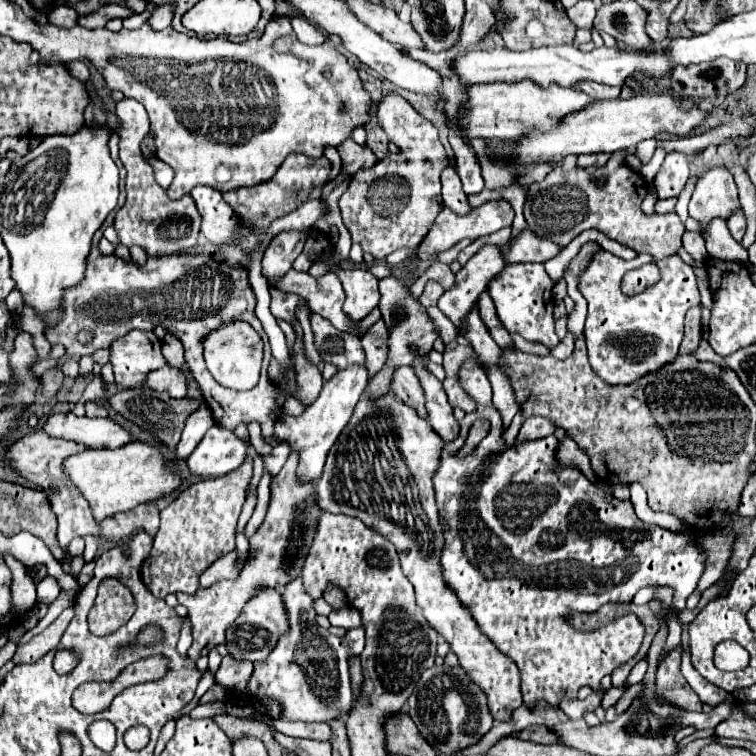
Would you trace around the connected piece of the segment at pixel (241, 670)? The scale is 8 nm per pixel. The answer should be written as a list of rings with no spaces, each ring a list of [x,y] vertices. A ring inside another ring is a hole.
[[[227,654],[215,673],[216,682],[226,689],[236,689],[233,691],[241,693],[246,688],[248,679],[253,671],[253,663],[250,661],[236,661]]]

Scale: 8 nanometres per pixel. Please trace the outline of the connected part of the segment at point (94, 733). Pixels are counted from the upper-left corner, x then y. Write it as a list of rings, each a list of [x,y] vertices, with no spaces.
[[[94,721],[88,727],[88,735],[90,741],[102,751],[110,751],[116,745],[116,729],[110,721]]]

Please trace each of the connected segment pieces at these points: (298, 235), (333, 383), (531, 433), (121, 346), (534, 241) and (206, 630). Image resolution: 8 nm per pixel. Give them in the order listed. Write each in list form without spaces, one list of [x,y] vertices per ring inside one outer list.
[[[284,231],[278,233],[270,249],[262,257],[262,275],[268,281],[270,289],[276,289],[276,281],[292,269],[292,261],[302,253],[306,235],[302,231]]]
[[[352,365],[348,369],[338,371],[330,381],[324,383],[322,393],[318,395],[318,399],[300,415],[300,417],[292,417],[292,415],[282,415],[276,421],[276,429],[274,429],[274,437],[278,441],[288,441],[292,445],[292,449],[296,449],[300,453],[300,465],[298,465],[298,477],[302,481],[316,481],[322,475],[324,469],[324,461],[326,455],[330,451],[330,447],[334,445],[334,441],[338,439],[340,431],[346,427],[346,423],[350,421],[350,415],[354,411],[354,405],[358,403],[358,399],[364,395],[366,391],[366,381],[368,381],[368,371],[366,367],[358,367]]]
[[[532,416],[526,419],[520,427],[518,433],[518,441],[526,441],[526,439],[538,439],[538,437],[546,437],[555,431],[554,424],[547,418],[540,416]]]
[[[130,331],[116,339],[110,349],[116,385],[122,389],[142,387],[150,371],[166,365],[160,353],[160,339],[152,331]]]
[[[524,229],[512,245],[504,247],[504,259],[508,263],[546,263],[550,257],[556,257],[560,249],[558,243],[546,241],[536,233],[530,233],[530,229]]]
[[[292,453],[284,469],[272,479],[272,485],[270,485],[272,497],[270,497],[266,519],[258,527],[258,531],[250,537],[250,559],[246,561],[238,579],[218,581],[208,589],[198,589],[198,593],[194,595],[176,593],[178,603],[182,603],[188,609],[188,617],[192,623],[194,641],[188,651],[188,657],[192,661],[196,661],[206,649],[224,643],[226,627],[236,621],[246,601],[254,597],[254,589],[258,589],[258,585],[268,585],[266,589],[282,591],[282,585],[298,577],[298,573],[302,571],[306,553],[310,551],[310,545],[314,543],[314,533],[318,529],[318,517],[322,511],[318,509],[318,503],[312,499],[314,485],[296,483],[296,465],[298,465],[298,455]]]

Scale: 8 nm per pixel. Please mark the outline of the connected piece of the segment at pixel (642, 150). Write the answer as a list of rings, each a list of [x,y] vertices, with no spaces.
[[[654,138],[644,140],[636,146],[634,155],[641,160],[642,164],[646,164],[653,156],[656,149],[656,144],[657,141]]]

